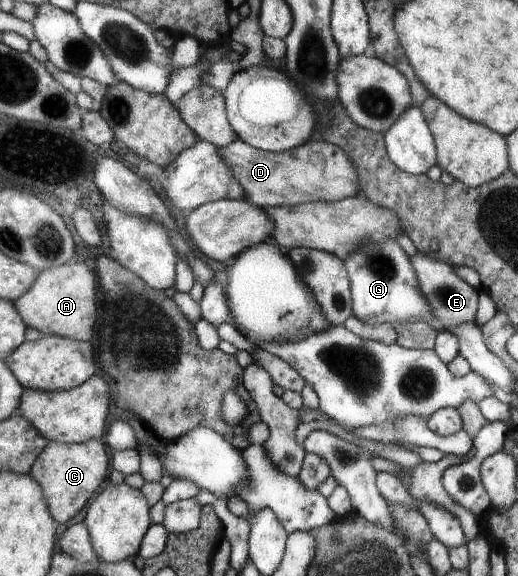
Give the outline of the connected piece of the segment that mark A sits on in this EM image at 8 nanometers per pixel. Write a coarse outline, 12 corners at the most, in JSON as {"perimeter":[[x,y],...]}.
{"perimeter":[[66,263],[40,271],[16,302],[44,336],[90,341],[94,273]]}

